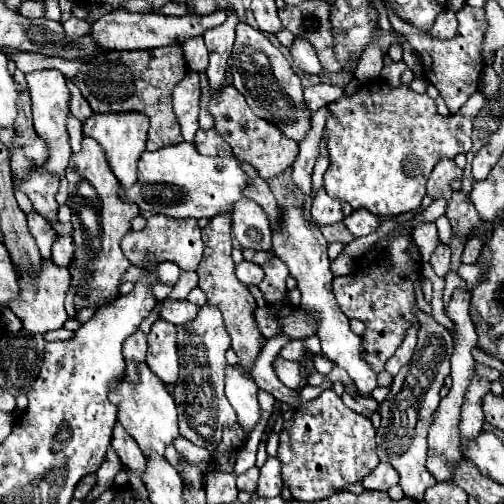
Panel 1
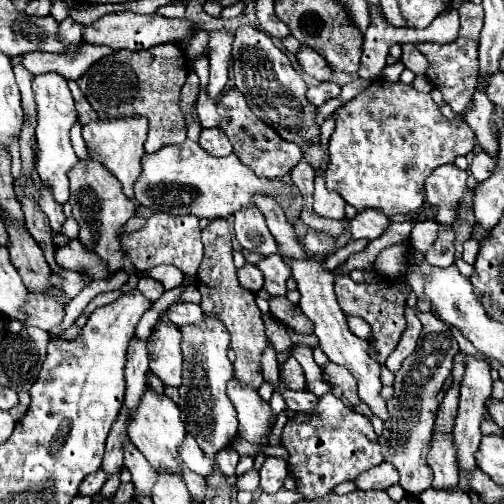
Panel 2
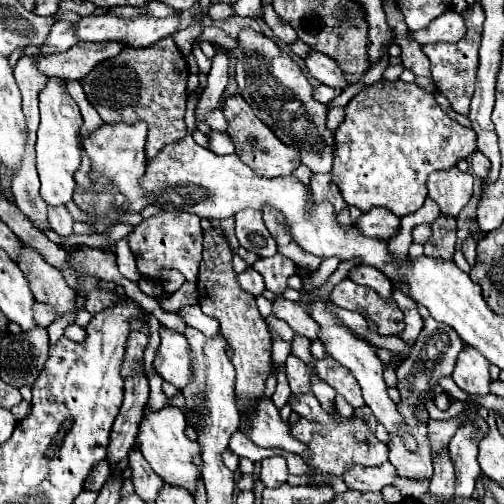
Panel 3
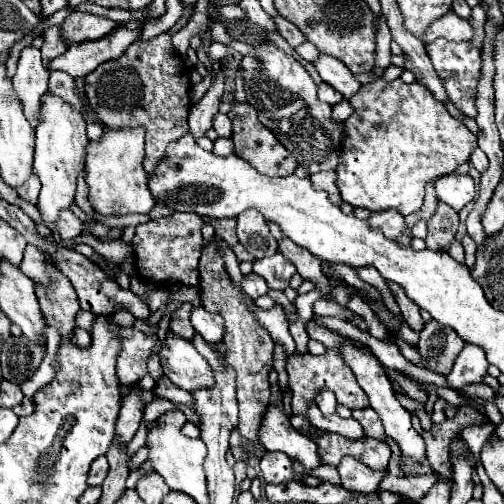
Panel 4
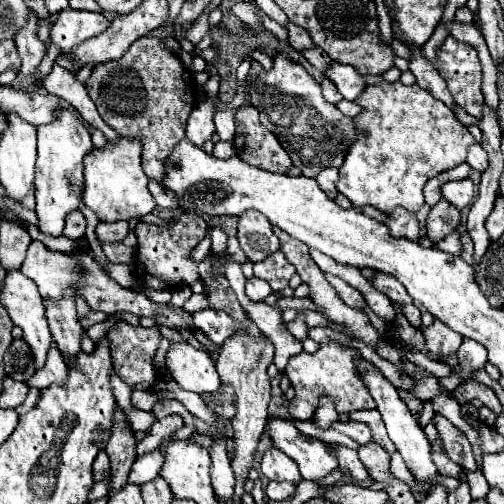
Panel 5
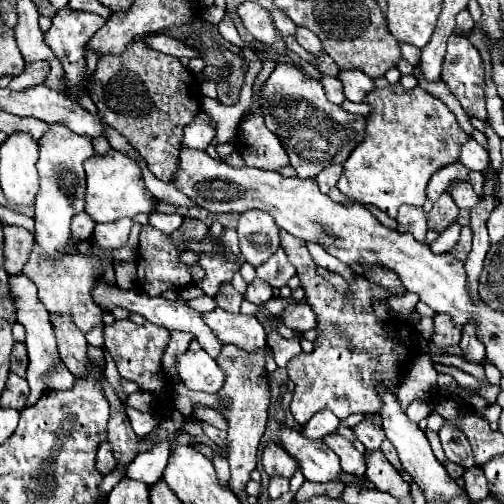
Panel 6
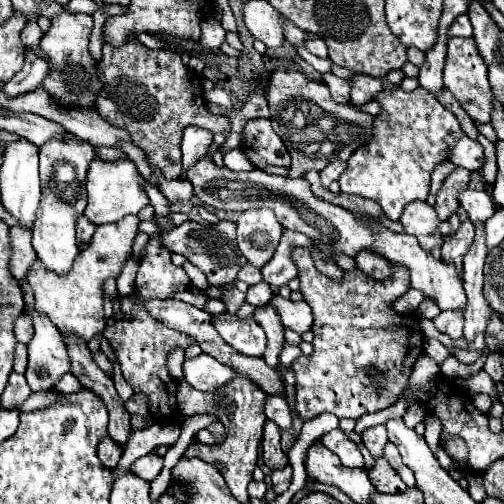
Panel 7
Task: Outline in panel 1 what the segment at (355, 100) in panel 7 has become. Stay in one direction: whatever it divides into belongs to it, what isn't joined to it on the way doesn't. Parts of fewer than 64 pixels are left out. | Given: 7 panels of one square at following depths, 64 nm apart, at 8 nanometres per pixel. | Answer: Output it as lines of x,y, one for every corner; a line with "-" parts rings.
294,38
292,46
290,46
290,54
292,54
292,60
296,62
296,66
300,70
304,70
308,74
320,74
322,72
318,56
316,56
312,44
308,44
308,40

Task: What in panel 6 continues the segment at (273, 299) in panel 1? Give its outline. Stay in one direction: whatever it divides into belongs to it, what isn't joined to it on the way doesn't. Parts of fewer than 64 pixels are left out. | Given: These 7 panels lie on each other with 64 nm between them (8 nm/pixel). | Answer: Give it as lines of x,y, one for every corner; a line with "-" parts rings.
280,248
278,252
274,252
264,264
260,264
256,268
256,276
264,282
268,282
272,288
282,288
286,286
286,282
296,274
294,266
288,262
284,250

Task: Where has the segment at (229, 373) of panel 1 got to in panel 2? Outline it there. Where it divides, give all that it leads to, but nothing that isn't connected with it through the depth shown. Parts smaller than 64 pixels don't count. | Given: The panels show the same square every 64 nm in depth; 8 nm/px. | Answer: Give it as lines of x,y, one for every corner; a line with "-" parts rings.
236,378
228,382
228,398
238,412
238,436
246,438
250,444
260,444
270,434
272,410
258,394
256,388
240,384

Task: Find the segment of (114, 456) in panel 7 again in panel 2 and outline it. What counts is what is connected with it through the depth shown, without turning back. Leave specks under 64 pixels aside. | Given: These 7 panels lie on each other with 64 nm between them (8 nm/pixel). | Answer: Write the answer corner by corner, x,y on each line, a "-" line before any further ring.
98,470
98,472
94,472
92,476
86,476
86,478
82,480
78,494
80,494
80,496
94,496
94,494
100,492
100,488
102,488
104,482
106,482
106,474
104,474
102,470

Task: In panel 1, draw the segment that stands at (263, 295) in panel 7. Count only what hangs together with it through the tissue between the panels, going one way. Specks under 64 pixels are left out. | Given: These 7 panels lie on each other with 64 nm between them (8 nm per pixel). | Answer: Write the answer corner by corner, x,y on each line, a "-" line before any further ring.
242,260
240,264
236,264
236,276
246,286
248,284
260,284
262,278
264,278
264,270
258,264
252,264
252,262

